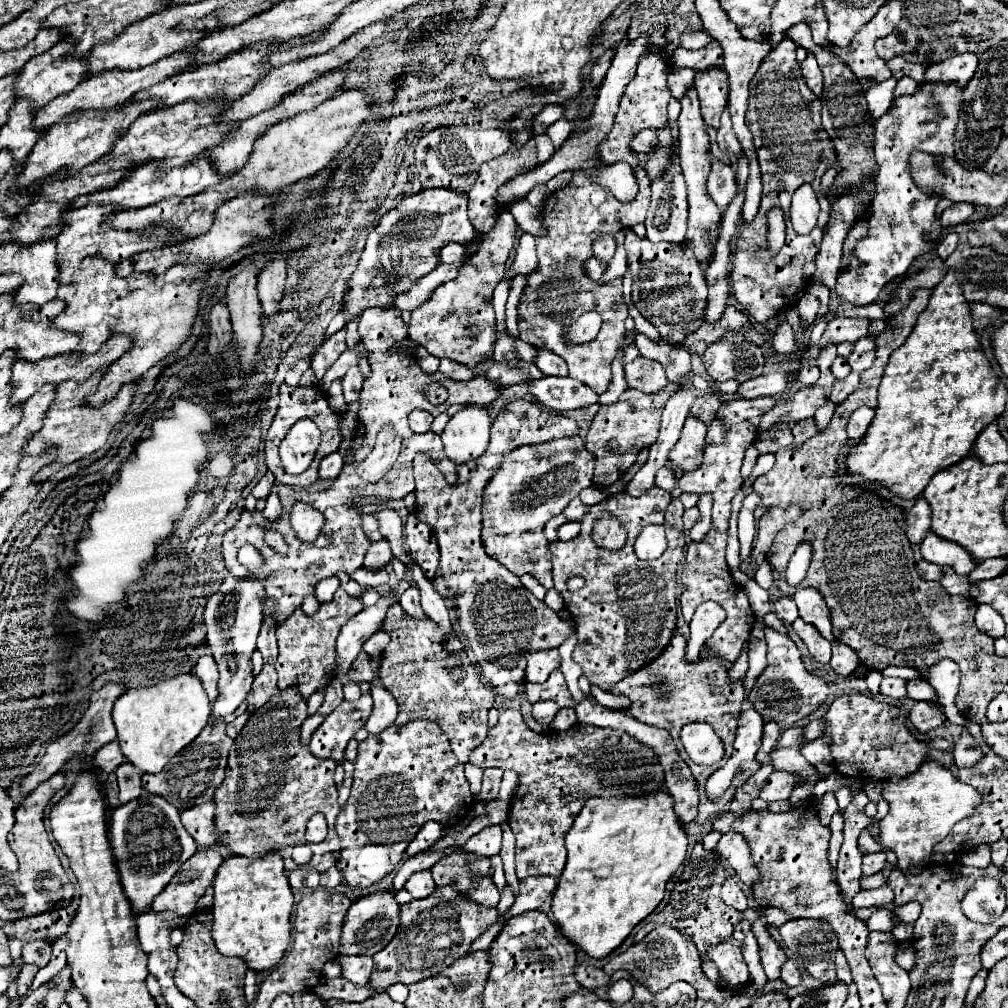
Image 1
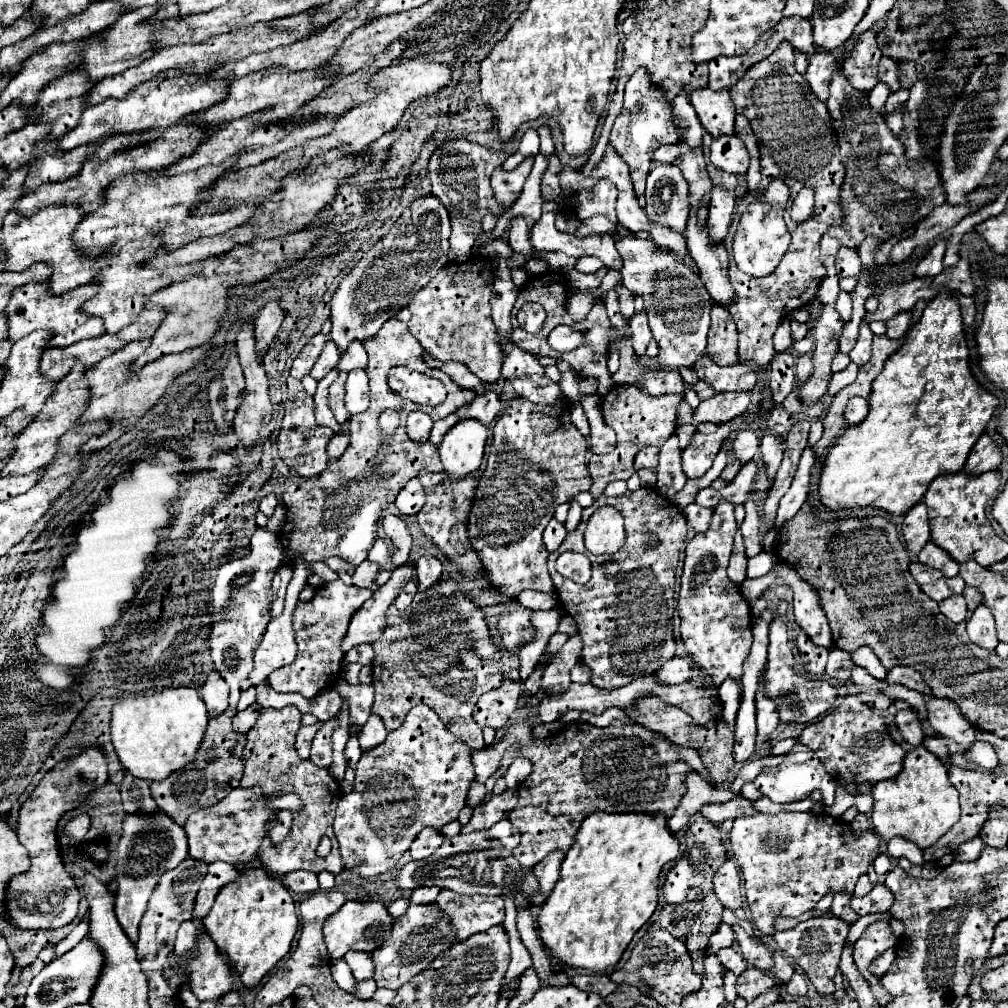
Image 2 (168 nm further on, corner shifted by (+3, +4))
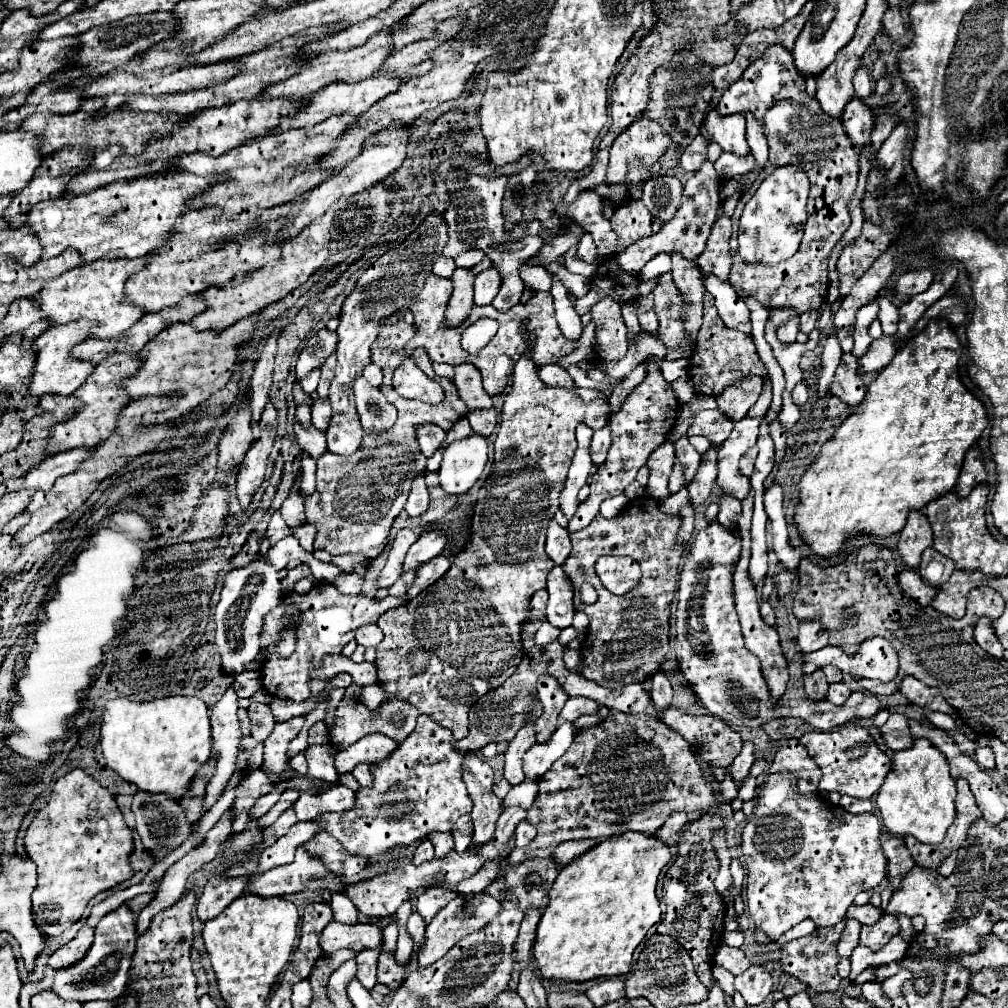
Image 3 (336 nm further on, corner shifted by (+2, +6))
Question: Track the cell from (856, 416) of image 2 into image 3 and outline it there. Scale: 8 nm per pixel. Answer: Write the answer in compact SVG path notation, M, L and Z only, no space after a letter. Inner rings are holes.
M853 354L841 356L841 364L831 384L831 394L839 396L849 406L849 410L857 410L861 406L865 398L865 386L861 374L857 374L857 358Z

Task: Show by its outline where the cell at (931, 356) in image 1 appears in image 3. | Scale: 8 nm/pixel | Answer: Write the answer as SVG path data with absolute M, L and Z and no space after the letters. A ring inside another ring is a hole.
M931 320L925 330L917 332L913 338L909 338L895 354L895 358L891 360L891 364L887 364L879 376L875 378L875 382L869 384L867 388L867 394L865 394L865 402L861 404L861 410L855 410L851 412L843 424L837 428L837 432L821 446L821 452L817 454L817 458L811 462L809 470L803 474L801 482L799 482L799 498L801 498L801 504L797 506L797 512L795 512L795 522L799 526L799 536L811 546L811 550L823 558L829 558L829 556L837 556L839 550L841 550L841 544L851 536L851 534L857 534L857 532L867 532L867 534L875 534L875 536L889 536L889 534L895 534L895 532L901 532L903 526L905 526L905 518L911 510L919 510L923 508L927 502L931 502L933 498L939 498L941 494L949 492L955 488L957 484L957 478L959 478L959 470L963 466L963 458L967 454L967 450L971 446L975 446L975 442L979 440L981 432L987 428L989 424L989 418L987 418L987 412L985 412L985 406L981 404L981 400L977 400L961 382L959 378L959 356L961 356L961 344L951 328L951 324L947 320Z

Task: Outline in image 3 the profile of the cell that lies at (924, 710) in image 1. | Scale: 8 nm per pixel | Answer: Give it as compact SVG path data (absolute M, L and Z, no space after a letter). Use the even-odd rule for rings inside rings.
M893 712L889 716L889 720L881 726L881 734L885 738L885 744L891 750L905 750L909 746L913 746L913 736L909 730L909 720L905 714Z

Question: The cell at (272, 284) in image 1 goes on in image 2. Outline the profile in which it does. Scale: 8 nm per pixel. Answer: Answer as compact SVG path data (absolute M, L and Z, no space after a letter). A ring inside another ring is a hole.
M272 300L270 304L266 304L254 324L254 338L256 338L256 354L262 360L262 356L268 352L270 344L276 338L276 332L280 330L280 324L284 320L284 312L280 310L278 302Z

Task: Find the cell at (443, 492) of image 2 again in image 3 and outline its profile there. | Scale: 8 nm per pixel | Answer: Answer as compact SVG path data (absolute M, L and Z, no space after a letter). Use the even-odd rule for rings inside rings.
M439 484L431 486L429 494L431 494L431 504L429 504L427 512L421 516L421 520L435 524L439 518L443 518L447 512L451 512L451 508L457 504L457 496L445 494L445 490L441 490Z

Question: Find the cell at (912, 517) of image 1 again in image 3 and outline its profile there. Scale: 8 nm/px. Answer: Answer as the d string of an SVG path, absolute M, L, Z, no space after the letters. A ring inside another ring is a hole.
M915 510L909 514L905 528L901 530L899 536L899 556L903 558L907 568L917 568L921 554L925 548L929 548L933 544L933 532L929 526L929 520L923 512Z

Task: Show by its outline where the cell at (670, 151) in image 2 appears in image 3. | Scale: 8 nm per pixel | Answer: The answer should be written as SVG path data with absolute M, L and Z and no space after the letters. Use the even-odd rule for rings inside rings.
M699 134L681 154L679 166L687 172L697 170L697 166L701 166L701 162L707 158L707 138L703 134Z

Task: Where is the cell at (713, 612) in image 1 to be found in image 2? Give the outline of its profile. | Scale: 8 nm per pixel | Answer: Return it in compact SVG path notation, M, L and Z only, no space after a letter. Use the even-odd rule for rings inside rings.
M688 656L684 658L672 658L668 660L658 672L656 672L656 680L660 684L680 684L680 682L686 682L692 674L692 662Z

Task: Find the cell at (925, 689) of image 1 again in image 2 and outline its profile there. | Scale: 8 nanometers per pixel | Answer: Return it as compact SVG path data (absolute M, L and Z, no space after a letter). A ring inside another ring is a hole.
M924 696L928 708L928 722L930 726L944 738L956 740L966 750L974 746L976 728L964 720L960 708L952 700L942 700L936 696Z

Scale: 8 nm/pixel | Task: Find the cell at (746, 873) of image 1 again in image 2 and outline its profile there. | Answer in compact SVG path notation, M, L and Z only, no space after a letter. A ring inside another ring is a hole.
M778 812L778 814L756 814L748 818L738 818L730 832L730 844L736 856L736 862L744 874L746 900L752 914L754 926L764 936L774 936L774 918L798 918L800 914L812 910L816 902L828 892L854 892L854 886L862 874L868 874L868 868L880 854L880 838L870 828L862 834L856 834L848 822L834 818L830 814L812 814L812 812Z

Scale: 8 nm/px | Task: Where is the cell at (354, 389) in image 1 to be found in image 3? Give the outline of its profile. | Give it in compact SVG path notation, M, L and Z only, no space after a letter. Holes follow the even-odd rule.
M359 376L353 382L353 392L365 434L389 430L395 424L397 410L385 400L379 388L373 388L363 376Z

